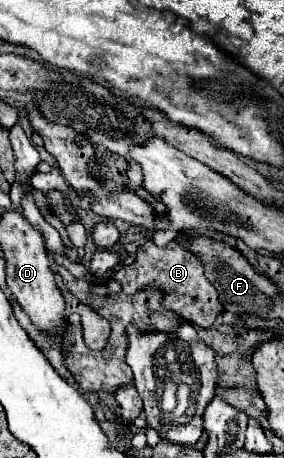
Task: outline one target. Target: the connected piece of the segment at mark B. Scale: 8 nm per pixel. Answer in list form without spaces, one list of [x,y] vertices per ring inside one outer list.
[[[145,239],[145,243],[139,247],[135,261],[127,269],[119,269],[115,273],[115,279],[121,283],[125,293],[133,293],[137,289],[143,289],[145,285],[161,287],[165,291],[165,307],[203,329],[211,327],[215,319],[223,313],[223,305],[217,297],[215,287],[205,279],[201,261],[193,255],[193,251],[181,247],[177,241],[171,241],[165,247],[157,247],[153,239]]]

